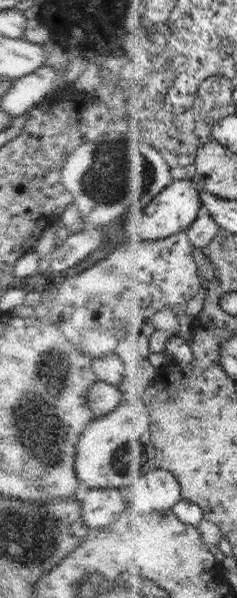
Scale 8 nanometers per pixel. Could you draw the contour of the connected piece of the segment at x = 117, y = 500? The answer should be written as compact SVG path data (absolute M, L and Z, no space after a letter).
M90 488L81 501L83 522L88 528L108 527L124 512L125 501L118 488Z

